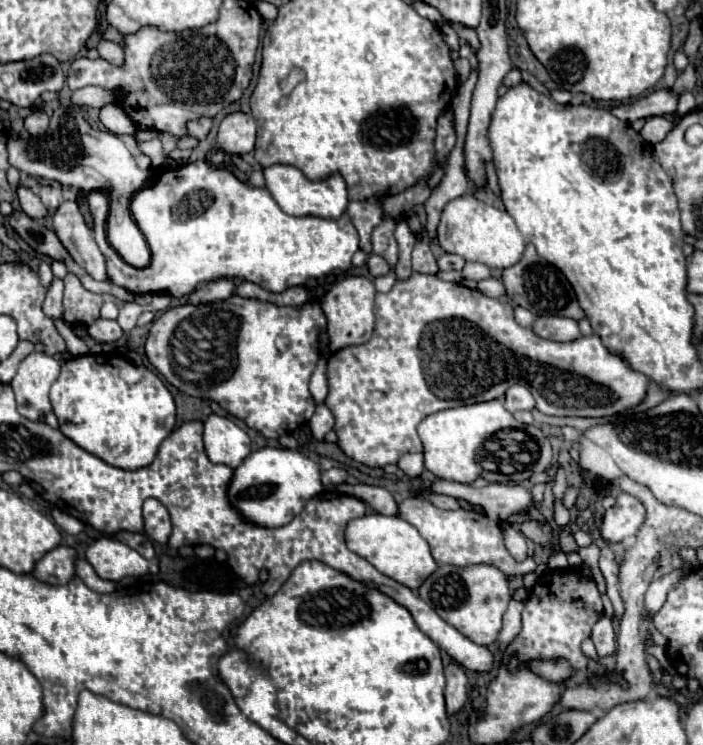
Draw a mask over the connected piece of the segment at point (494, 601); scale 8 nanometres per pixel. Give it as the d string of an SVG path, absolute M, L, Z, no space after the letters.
M477 564L469 568L439 566L419 588L421 600L425 600L447 624L455 626L469 640L489 646L497 640L501 630L501 616L507 610L509 586L505 576L487 564Z

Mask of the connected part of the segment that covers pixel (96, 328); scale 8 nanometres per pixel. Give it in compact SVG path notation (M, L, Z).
M99 318L97 322L93 322L89 326L89 336L99 344L111 344L111 342L117 342L123 338L123 330L119 328L119 324L115 320Z

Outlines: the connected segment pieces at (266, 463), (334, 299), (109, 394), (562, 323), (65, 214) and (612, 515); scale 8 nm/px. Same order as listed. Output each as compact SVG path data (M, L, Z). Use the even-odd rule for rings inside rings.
M261 448L251 452L233 470L227 498L245 522L265 528L281 528L289 524L303 510L305 502L321 490L319 466L311 458L285 448Z
M346 276L335 282L331 290L323 296L321 308L327 318L327 336L329 336L329 348L331 352L341 350L345 346L355 346L355 344L365 344L369 342L375 326L375 286L369 278L365 276Z
M119 352L111 354L85 354L69 358L61 366L61 376L51 386L51 404L59 420L59 430L73 440L79 448L101 458L109 466L121 470L139 470L149 466L157 454L159 444L169 436L175 426L175 402L161 378L145 366L135 366Z
M541 316L533 324L533 332L541 338L549 338L555 342L573 342L581 338L579 326L573 318L563 316Z
M67 200L57 208L53 216L53 228L61 244L67 248L69 256L81 268L85 268L89 276L93 276L95 280L109 280L105 270L105 258L93 240L91 228L83 220L77 202Z
M619 494L617 504L605 510L601 536L609 544L621 542L627 536L637 534L643 520L645 520L645 508L641 506L641 502L629 494Z

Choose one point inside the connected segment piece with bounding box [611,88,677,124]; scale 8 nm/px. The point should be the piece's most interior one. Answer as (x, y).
(661, 103)

